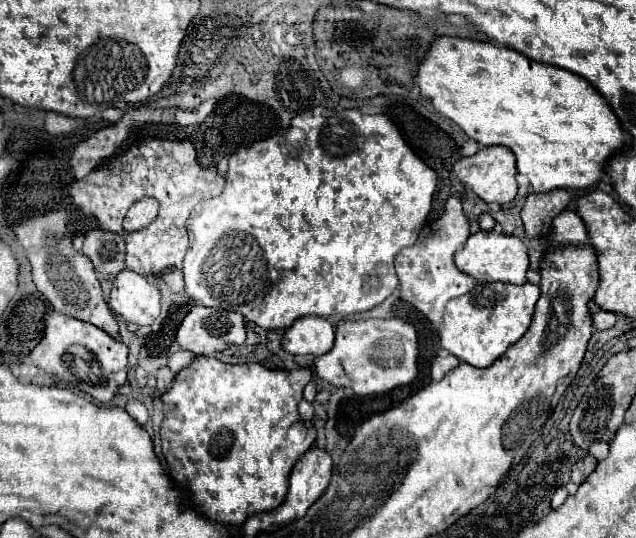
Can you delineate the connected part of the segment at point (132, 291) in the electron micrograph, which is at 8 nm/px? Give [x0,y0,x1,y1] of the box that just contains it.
[110,270,160,326]

